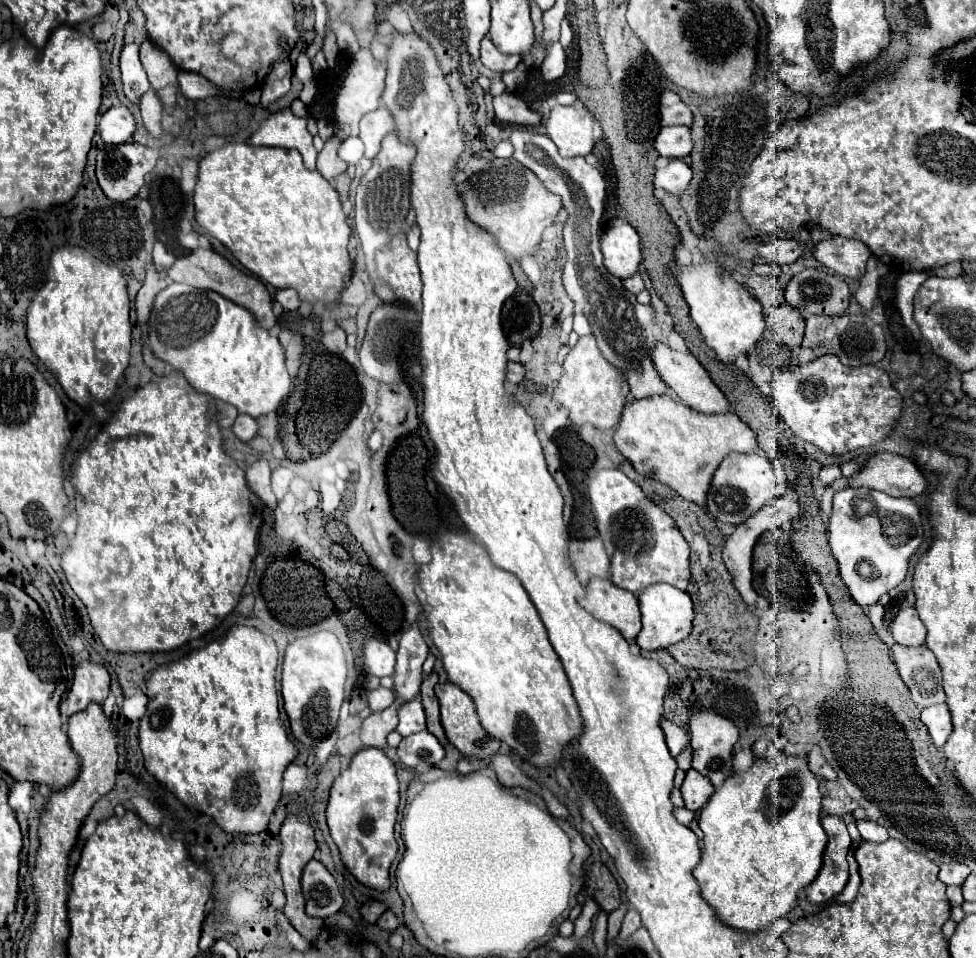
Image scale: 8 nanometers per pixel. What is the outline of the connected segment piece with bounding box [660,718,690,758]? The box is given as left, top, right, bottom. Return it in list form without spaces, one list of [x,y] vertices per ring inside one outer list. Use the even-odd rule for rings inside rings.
[[[666,718],[660,720],[660,726],[662,726],[662,730],[664,730],[668,750],[670,750],[670,754],[676,758],[676,756],[688,746],[690,736],[688,736],[688,732],[686,732],[684,728],[680,728],[678,724],[674,724],[674,722],[666,720]]]

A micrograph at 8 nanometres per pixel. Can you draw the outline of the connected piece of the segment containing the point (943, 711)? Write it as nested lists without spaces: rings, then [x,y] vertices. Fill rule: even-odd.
[[[936,704],[936,706],[928,706],[922,710],[922,722],[926,724],[934,744],[940,748],[944,746],[944,742],[948,740],[948,736],[952,734],[952,716],[948,712],[946,704]]]

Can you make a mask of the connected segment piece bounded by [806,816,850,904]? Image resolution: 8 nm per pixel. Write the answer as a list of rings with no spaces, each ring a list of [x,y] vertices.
[[[824,816],[822,828],[828,834],[828,846],[824,852],[824,864],[818,878],[806,886],[806,898],[812,904],[822,904],[840,894],[848,882],[846,854],[850,848],[850,836],[846,824],[838,816]]]

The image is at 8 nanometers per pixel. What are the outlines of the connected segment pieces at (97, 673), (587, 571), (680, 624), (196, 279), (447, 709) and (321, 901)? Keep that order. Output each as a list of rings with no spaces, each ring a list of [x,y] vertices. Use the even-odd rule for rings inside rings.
[[[82,662],[74,672],[74,684],[66,700],[66,716],[82,712],[90,704],[104,704],[110,694],[110,676],[104,666]]]
[[[600,538],[572,540],[570,556],[582,586],[588,586],[592,578],[610,578],[610,560]]]
[[[652,584],[642,594],[638,594],[638,602],[642,612],[642,630],[636,636],[636,642],[640,648],[644,650],[668,648],[670,644],[676,644],[690,634],[694,610],[692,610],[692,598],[688,596],[688,592],[680,592],[670,584]]]
[[[196,250],[184,258],[178,258],[174,262],[174,266],[168,270],[168,276],[174,282],[190,284],[190,286],[196,286],[202,290],[214,290],[214,292],[222,294],[224,298],[230,298],[232,302],[248,308],[254,314],[254,318],[260,320],[260,326],[264,326],[264,328],[270,328],[276,324],[276,316],[272,314],[272,298],[270,298],[266,286],[260,280],[256,280],[254,276],[240,272],[236,266],[232,266],[226,258],[222,258],[214,250]]]
[[[446,682],[446,684],[436,684],[434,688],[436,692],[436,698],[440,702],[440,716],[442,716],[442,726],[444,726],[444,732],[446,732],[446,738],[450,740],[452,746],[456,746],[464,756],[468,758],[488,758],[492,754],[498,752],[500,748],[500,740],[492,738],[480,724],[480,718],[476,714],[476,708],[474,708],[474,702],[472,698],[458,686],[454,686],[452,682]]]
[[[310,860],[304,866],[302,894],[306,898],[306,914],[322,920],[340,912],[344,904],[334,876],[318,860]]]

